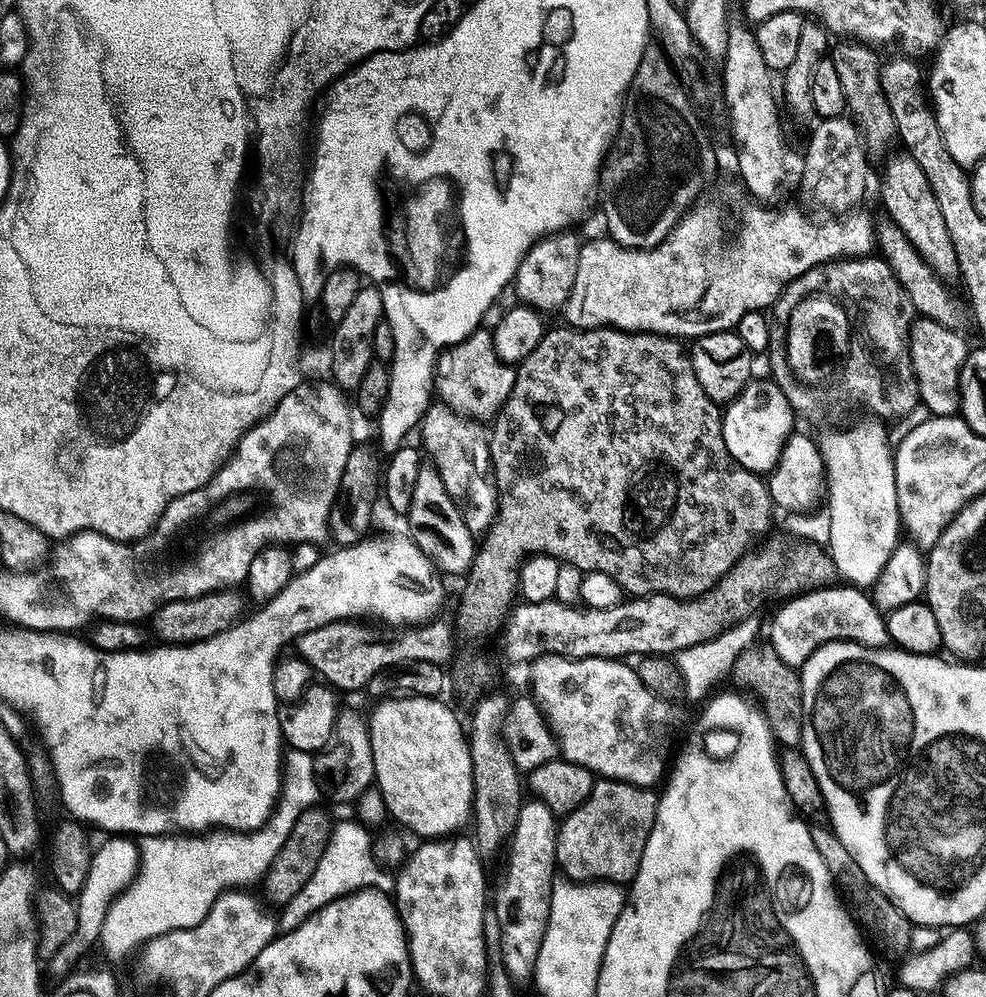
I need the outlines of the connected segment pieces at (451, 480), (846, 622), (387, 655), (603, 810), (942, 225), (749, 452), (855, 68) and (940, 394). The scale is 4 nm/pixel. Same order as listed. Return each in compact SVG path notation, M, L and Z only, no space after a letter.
M433 402L424 411L424 418L418 425L418 436L424 439L423 451L427 459L438 470L442 486L458 506L462 522L473 537L483 537L492 523L497 520L498 493L492 478L492 456L488 452L488 441L479 423L466 420L450 410L445 404Z
M829 586L826 588L815 588L812 592L802 592L785 599L784 604L776 612L772 625L768 628L767 639L772 649L786 662L786 666L801 669L804 663L824 644L831 644L834 640L849 640L851 644L861 644L867 648L883 648L889 643L888 625L885 613L879 612L873 603L871 595L867 591L855 586Z
M338 620L335 624L318 626L318 630L310 630L302 634L294 642L299 659L311 666L313 673L320 676L333 689L341 693L352 692L355 688L363 689L383 668L391 668L393 664L404 664L408 660L434 660L444 662L451 654L452 648L444 644L444 636L440 632L432 632L428 640L420 630L408 630L405 636L379 636L372 628L363 628L363 623Z
M597 779L582 806L559 821L556 834L556 863L567 879L591 882L607 880L609 884L627 885L638 874L650 830L654 830L658 796L652 788L639 788L621 780Z
M901 154L893 158L892 162L885 168L884 177L880 180L880 200L884 203L887 219L893 220L902 230L902 234L911 242L914 246L914 250L918 250L920 257L927 262L929 267L932 268L933 272L944 282L954 282L960 280L960 267L958 266L958 254L954 254L954 242L950 242L950 230L946 230L946 218L942 218L942 210L938 206L938 198L934 198L934 190L930 190L930 182L926 182L926 174L922 174L922 169L918 166L918 162L914 162L912 157L907 154Z
M771 378L753 379L735 396L731 404L723 409L722 438L726 438L726 450L730 450L730 454L746 470L757 474L770 474L776 469L776 463L786 446L788 437L793 435L792 418L794 418L794 411L787 402L786 395L782 394L782 390L775 382Z
M840 42L840 44L831 49L830 58L834 62L834 66L838 73L838 79L842 82L842 94L846 94L846 102L848 103L846 112L853 124L860 132L861 139L864 140L867 151L875 154L880 152L887 146L891 140L897 139L896 123L892 117L890 106L886 102L886 94L880 85L880 70L882 67L882 60L875 56L871 47L865 46L859 42Z
M916 318L908 330L908 357L920 391L919 403L923 407L925 404L932 416L955 416L960 405L960 367L968 357L970 344L954 329L955 327L939 324L936 320Z

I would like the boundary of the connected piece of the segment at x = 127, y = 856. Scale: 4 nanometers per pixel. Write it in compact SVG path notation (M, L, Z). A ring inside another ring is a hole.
M124 834L113 835L100 849L97 847L93 851L90 870L86 874L86 882L75 901L76 933L70 938L70 942L66 942L66 946L62 946L62 950L58 950L58 954L54 954L54 958L50 961L50 968L54 975L60 976L59 978L67 977L77 967L75 964L92 947L94 949L97 947L102 922L106 918L109 906L121 892L132 885L132 879L135 878L136 872L141 866L142 861L137 841Z

